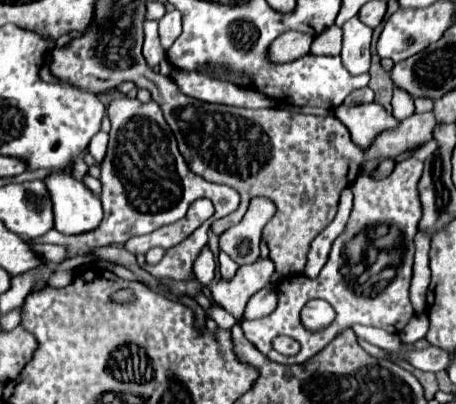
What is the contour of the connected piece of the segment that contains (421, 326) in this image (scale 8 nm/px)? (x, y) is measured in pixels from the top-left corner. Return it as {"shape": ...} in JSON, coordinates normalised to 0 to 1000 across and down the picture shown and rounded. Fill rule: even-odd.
{"shape":[[[910,780],[893,809],[879,819],[879,844],[884,849],[910,849],[919,839],[928,839],[936,824],[936,780]]]}

